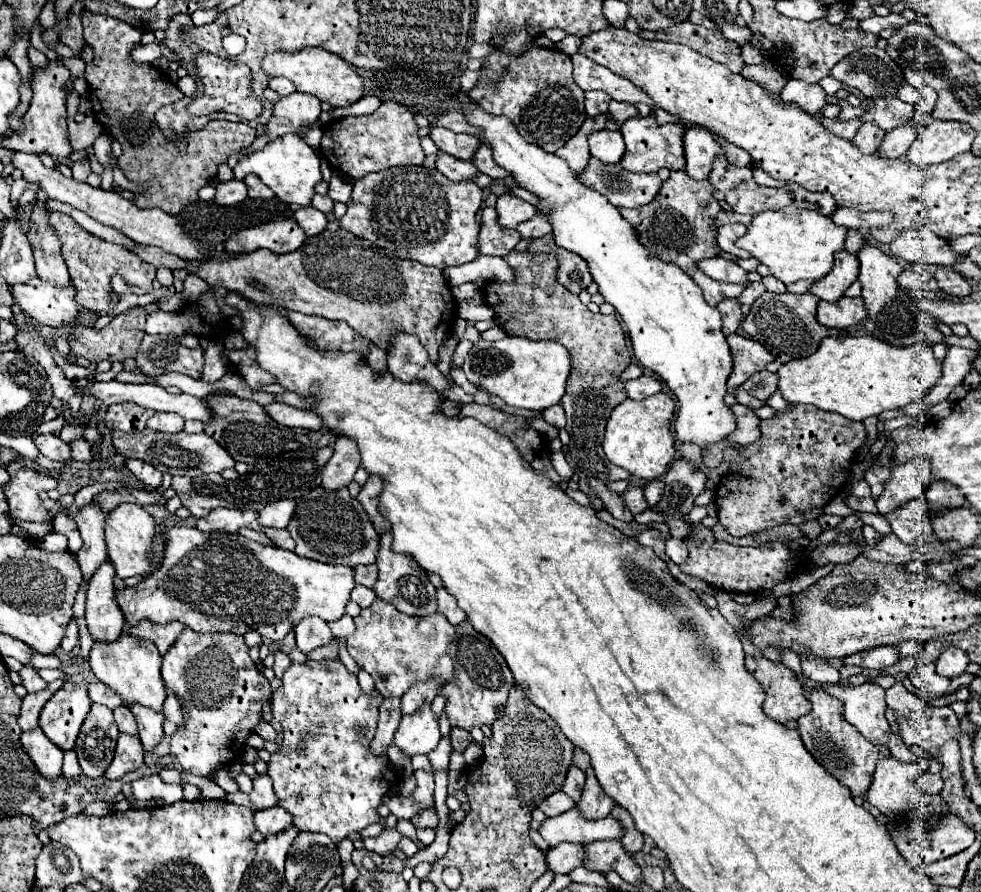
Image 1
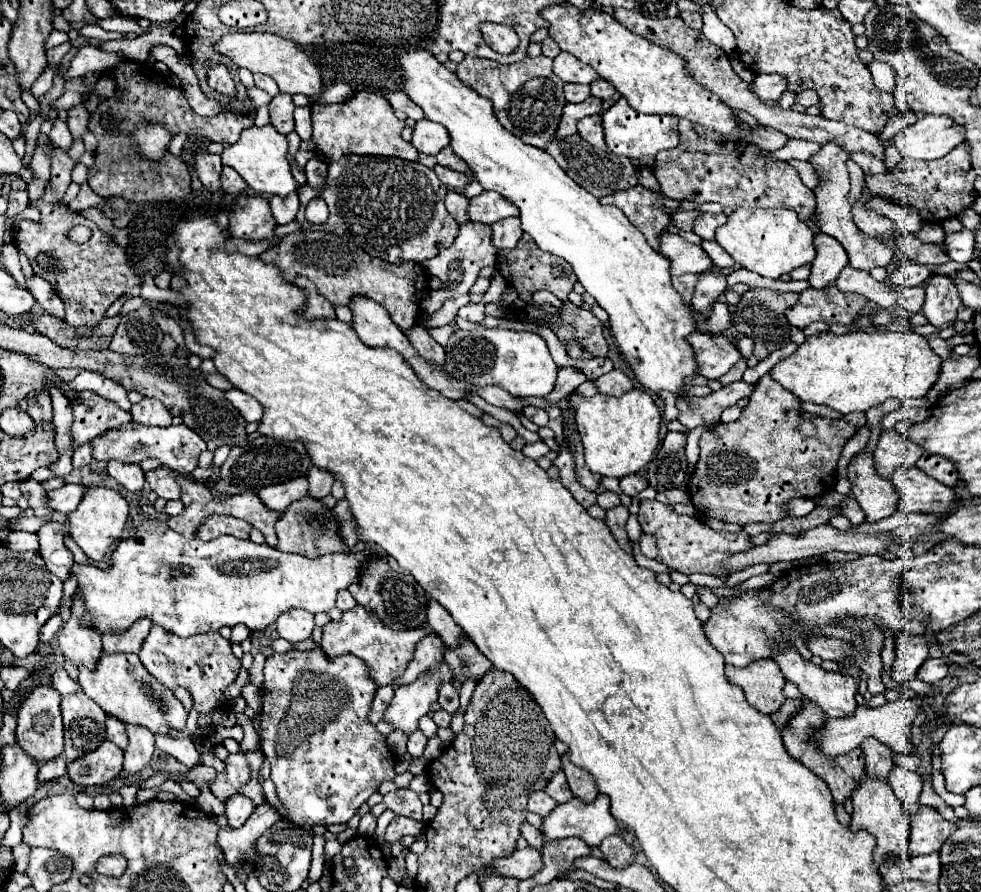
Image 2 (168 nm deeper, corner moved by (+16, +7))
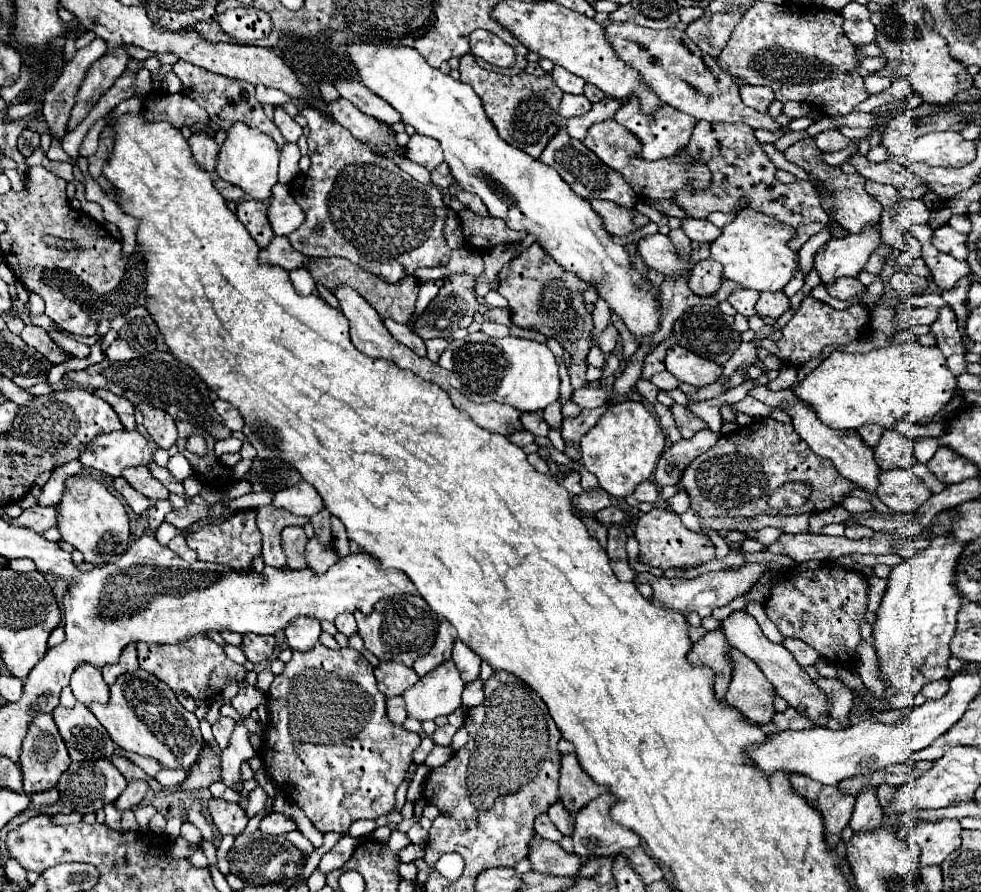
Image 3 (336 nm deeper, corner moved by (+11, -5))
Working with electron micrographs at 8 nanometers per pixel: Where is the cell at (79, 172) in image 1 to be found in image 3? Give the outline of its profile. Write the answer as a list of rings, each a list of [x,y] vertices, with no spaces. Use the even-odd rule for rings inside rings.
[[[95,38],[89,46],[77,50],[73,60],[65,64],[63,74],[55,82],[55,86],[45,92],[41,112],[49,124],[49,132],[57,140],[63,140],[63,136],[67,134],[67,122],[69,122],[71,108],[75,104],[75,94],[79,92],[79,86],[83,82],[87,68],[105,52],[107,52],[105,40]]]

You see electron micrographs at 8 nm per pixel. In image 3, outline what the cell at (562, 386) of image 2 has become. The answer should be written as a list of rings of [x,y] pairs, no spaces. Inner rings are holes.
[[[533,244],[529,250],[521,252],[517,258],[507,262],[499,274],[499,294],[507,298],[511,308],[511,322],[525,330],[537,330],[547,338],[555,338],[569,354],[569,376],[573,388],[583,388],[587,384],[587,354],[593,346],[591,332],[593,320],[591,314],[585,310],[583,292],[589,288],[577,276],[565,272],[553,258],[545,256],[545,250]]]

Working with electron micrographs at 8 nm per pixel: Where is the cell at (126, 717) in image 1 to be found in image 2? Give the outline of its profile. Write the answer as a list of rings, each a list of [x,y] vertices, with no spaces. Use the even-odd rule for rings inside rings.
[[[112,718],[106,720],[106,738],[112,740],[112,742],[114,742],[116,746],[120,746],[122,750],[124,750],[126,744],[128,744],[128,736],[126,736],[124,724],[120,724],[120,720],[112,720]]]

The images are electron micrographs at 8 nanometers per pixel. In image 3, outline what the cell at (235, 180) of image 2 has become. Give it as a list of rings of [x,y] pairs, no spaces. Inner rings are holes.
[[[217,180],[215,182],[215,188],[217,188],[217,192],[229,202],[229,200],[233,200],[233,202],[243,202],[245,200],[245,192],[241,190],[241,188],[237,188],[237,186],[233,186],[233,184],[227,184],[225,180]]]

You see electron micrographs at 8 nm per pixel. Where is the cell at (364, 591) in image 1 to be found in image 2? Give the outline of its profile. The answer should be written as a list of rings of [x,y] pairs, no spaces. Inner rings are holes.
[[[340,590],[338,592],[338,600],[336,600],[336,606],[344,612],[344,610],[350,610],[356,606],[356,600],[352,598],[352,594],[348,590]]]

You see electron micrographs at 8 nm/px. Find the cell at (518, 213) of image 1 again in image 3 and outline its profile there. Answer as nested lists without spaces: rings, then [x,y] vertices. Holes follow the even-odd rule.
[[[461,210],[457,216],[461,220],[465,242],[477,250],[489,250],[499,244],[521,242],[527,236],[525,232],[511,230],[501,218],[493,218],[493,216],[481,218],[471,210]]]

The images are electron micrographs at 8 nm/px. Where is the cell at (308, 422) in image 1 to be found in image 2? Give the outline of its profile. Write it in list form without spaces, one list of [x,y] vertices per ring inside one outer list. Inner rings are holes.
[[[230,390],[226,392],[226,398],[234,404],[234,408],[240,410],[240,414],[248,420],[248,422],[260,422],[264,408],[260,408],[260,402],[254,396],[248,396],[240,390]]]

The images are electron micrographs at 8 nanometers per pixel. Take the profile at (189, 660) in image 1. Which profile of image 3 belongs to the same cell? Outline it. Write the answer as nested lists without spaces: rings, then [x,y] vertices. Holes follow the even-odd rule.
[[[193,636],[193,640],[181,640],[181,644],[137,644],[137,656],[139,666],[163,680],[173,692],[183,692],[199,700],[219,694],[227,680],[241,680],[245,676],[245,668],[231,662],[219,644],[205,636]]]

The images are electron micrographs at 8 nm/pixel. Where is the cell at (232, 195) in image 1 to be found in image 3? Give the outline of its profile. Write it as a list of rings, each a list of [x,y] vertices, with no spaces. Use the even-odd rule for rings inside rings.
[[[201,130],[189,138],[189,146],[191,146],[193,158],[197,160],[197,164],[203,170],[213,174],[215,166],[217,166],[217,154],[219,154],[219,146],[217,146],[213,134],[207,134]]]

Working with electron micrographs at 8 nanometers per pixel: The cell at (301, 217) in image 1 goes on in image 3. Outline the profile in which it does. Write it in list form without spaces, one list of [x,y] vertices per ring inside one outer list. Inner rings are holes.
[[[285,184],[273,186],[273,196],[271,196],[267,218],[277,236],[289,236],[293,230],[297,230],[303,224],[305,214],[301,212],[299,204],[289,194],[289,188]]]

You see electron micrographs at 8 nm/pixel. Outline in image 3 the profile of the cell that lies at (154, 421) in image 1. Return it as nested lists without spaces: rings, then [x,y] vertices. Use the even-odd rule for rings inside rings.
[[[137,404],[137,408],[141,410],[141,414],[145,418],[143,426],[147,428],[147,432],[151,434],[155,444],[163,450],[169,450],[177,440],[175,420],[169,414],[165,414],[161,408],[153,408],[149,404]]]

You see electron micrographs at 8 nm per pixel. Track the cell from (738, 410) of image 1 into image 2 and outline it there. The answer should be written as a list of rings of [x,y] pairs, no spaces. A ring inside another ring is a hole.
[[[740,380],[740,382],[730,384],[730,386],[724,386],[724,388],[718,390],[718,392],[712,392],[712,394],[708,394],[708,396],[704,396],[704,398],[694,398],[694,396],[692,396],[688,402],[678,400],[678,402],[676,402],[676,406],[678,406],[678,410],[680,410],[678,420],[680,420],[688,430],[692,430],[692,428],[696,428],[696,426],[706,426],[706,428],[716,426],[716,424],[720,424],[720,414],[722,414],[726,408],[734,406],[740,398],[750,396],[750,392],[752,392],[752,386],[748,386],[746,382]]]

